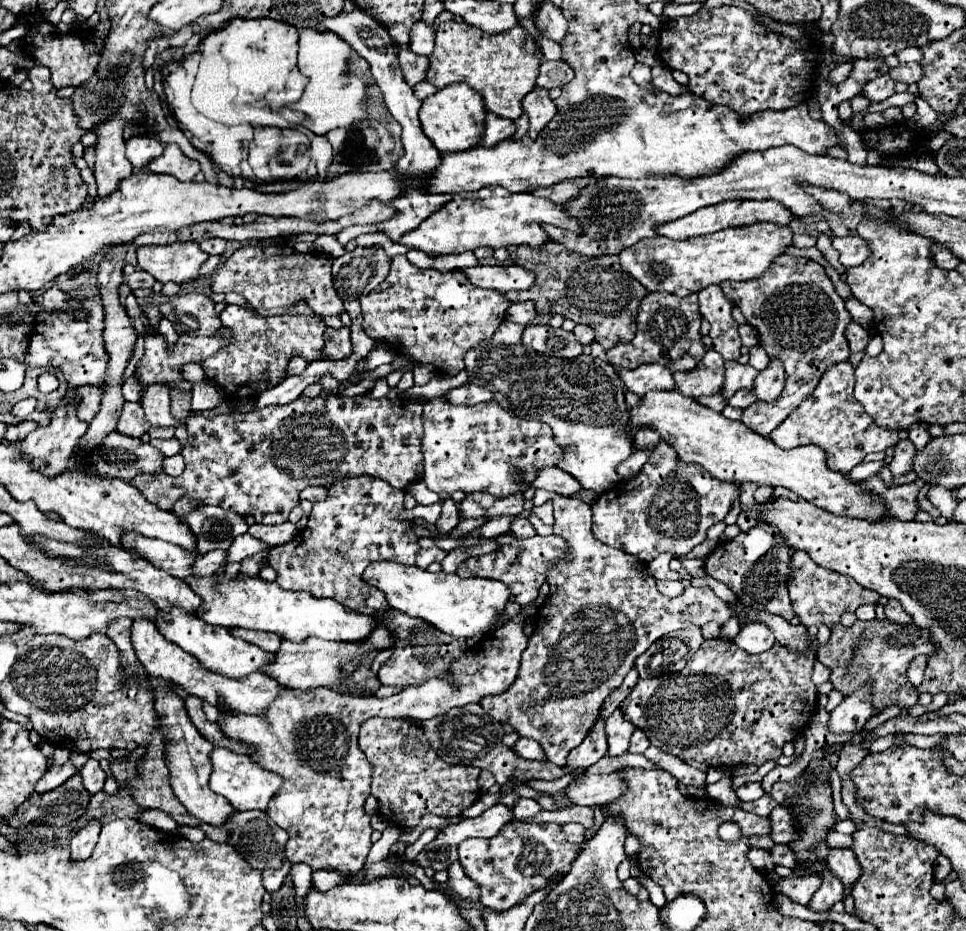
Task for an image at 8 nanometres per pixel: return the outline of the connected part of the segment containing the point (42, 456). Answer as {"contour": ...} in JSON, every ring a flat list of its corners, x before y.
{"contour":[[59,402,59,406,53,412,51,424,31,432,21,442,21,452,23,452,23,456,33,458,33,466,37,470,41,470,45,476,57,476,57,474,67,470,67,466,71,462,71,456,77,450,77,442,85,432,87,432,87,422,81,422,77,418,77,412,73,410,73,406,65,406,65,404]]}

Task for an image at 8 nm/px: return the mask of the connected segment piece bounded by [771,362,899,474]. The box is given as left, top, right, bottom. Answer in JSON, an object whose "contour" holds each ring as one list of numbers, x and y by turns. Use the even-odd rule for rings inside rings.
{"contour":[[839,362,837,366,831,366,821,376,817,388,797,410,785,418,773,432,771,440,779,448,797,448,815,444,821,450,827,452,827,466,835,472,849,474,851,468,855,468,863,458,871,452,881,452,889,446,895,446,899,442,899,432,881,428,869,418,863,410,863,406,853,398,853,386,855,386,855,368,849,362]]}

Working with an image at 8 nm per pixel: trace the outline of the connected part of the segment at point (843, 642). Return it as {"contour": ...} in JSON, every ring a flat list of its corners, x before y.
{"contour":[[857,620,855,626,835,626,831,630,829,644,825,648,817,648,817,660,823,662,831,670,831,684,843,692,843,696,851,694,859,684,871,682,873,684,873,704,875,710,881,712,893,704,899,708,913,708,919,702,919,692,907,680,909,662,917,654,935,654,937,646,929,642,929,634,915,626,913,622,907,626,895,622,879,622]]}

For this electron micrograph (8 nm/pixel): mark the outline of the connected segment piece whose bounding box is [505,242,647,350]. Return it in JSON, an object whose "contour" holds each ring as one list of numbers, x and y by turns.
{"contour":[[547,242,541,250,519,246,509,260,535,272,537,282,527,292,505,294,511,302,535,302,539,314,561,314,575,324,585,324,595,330,597,342,609,350,617,342,631,342,637,334,637,310,647,290,631,274,617,268,617,256,583,256,567,250,557,242]]}

